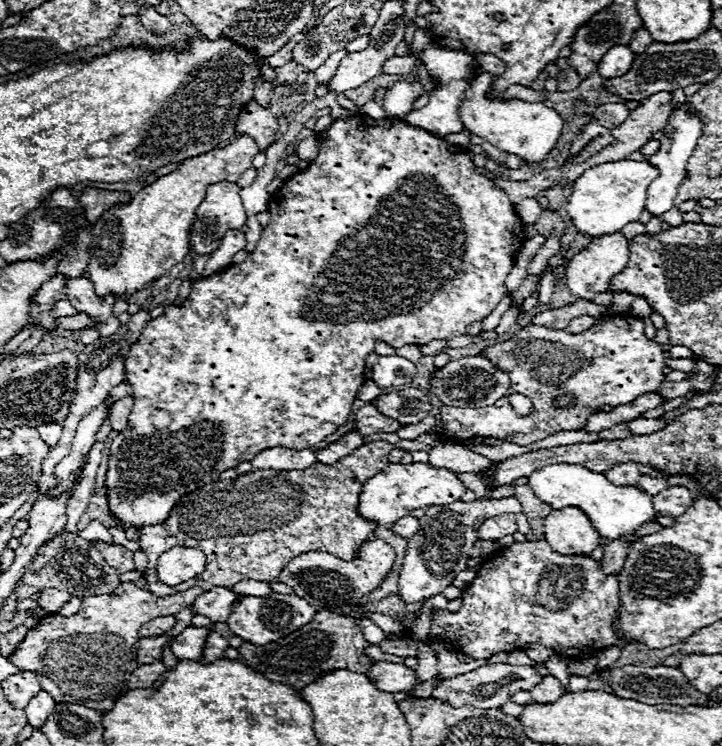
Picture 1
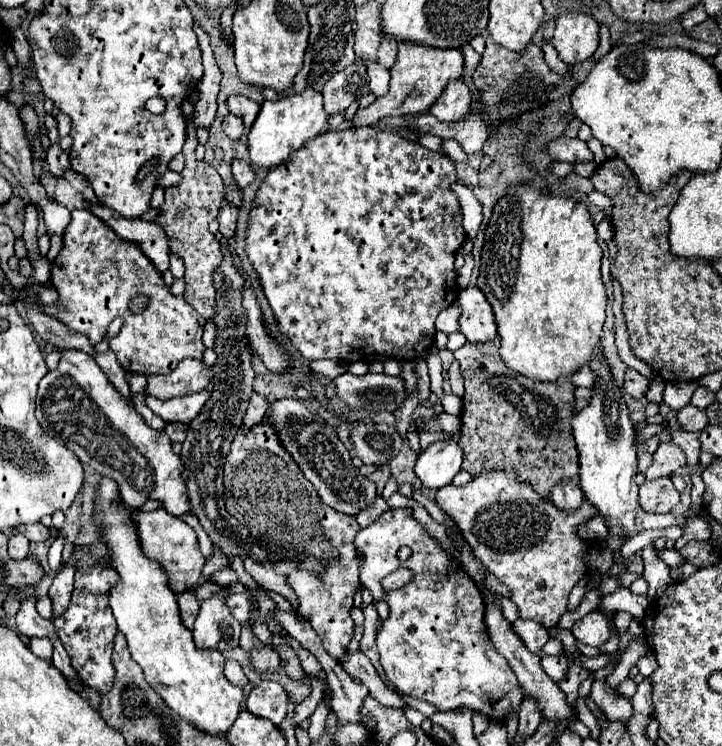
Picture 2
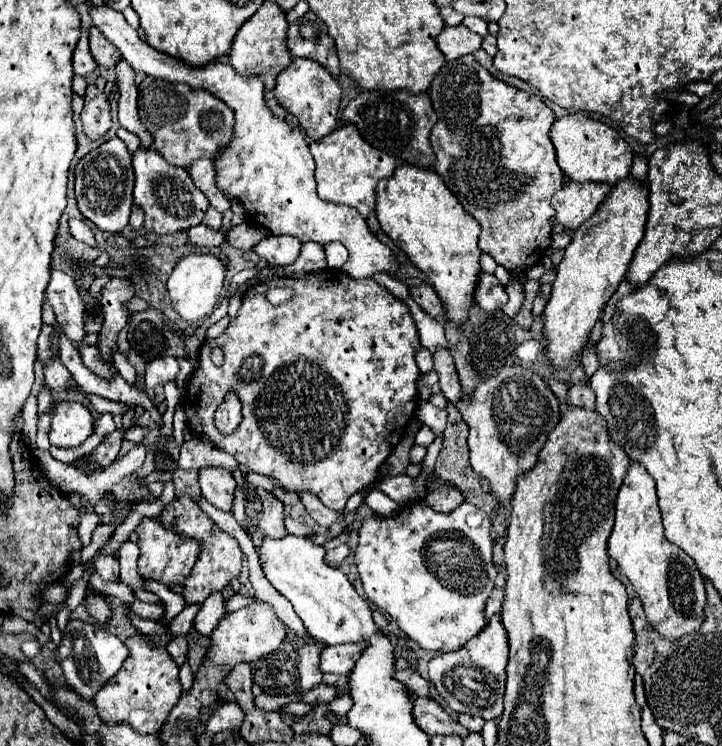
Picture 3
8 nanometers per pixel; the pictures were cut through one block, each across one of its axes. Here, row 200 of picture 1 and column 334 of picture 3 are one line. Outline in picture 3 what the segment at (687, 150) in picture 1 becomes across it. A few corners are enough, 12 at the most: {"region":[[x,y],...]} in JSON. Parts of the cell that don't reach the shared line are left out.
{"region":[[364,644],[328,646],[320,670],[350,674]]}

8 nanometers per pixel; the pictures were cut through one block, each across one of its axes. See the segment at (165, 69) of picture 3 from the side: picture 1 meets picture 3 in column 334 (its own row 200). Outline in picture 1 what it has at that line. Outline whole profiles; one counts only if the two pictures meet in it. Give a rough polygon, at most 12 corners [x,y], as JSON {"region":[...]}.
{"region":[[212,184],[190,252],[210,254],[246,224],[238,184]]}

